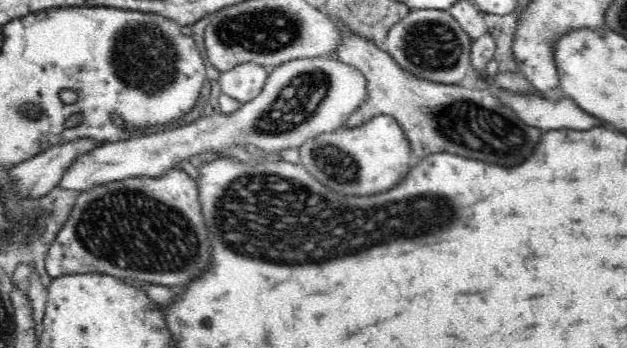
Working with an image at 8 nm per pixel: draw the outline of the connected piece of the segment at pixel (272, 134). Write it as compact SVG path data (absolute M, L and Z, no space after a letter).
M326 56L292 60L270 69L270 72L262 93L243 103L236 112L200 117L182 128L172 128L160 134L138 135L124 141L100 144L74 158L56 182L56 187L81 193L96 184L132 176L160 176L164 170L178 167L180 160L189 160L202 152L216 155L232 144L252 144L271 157L278 156L282 148L297 149L308 136L332 133L346 125L352 110L362 105L367 96L366 80L356 68Z

